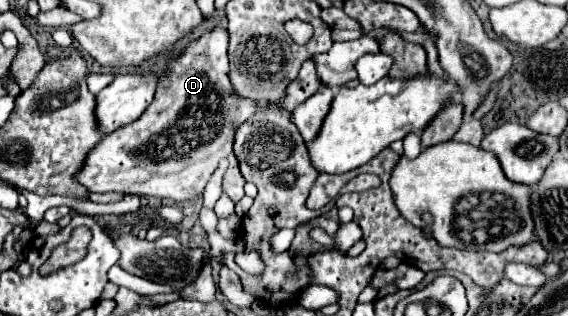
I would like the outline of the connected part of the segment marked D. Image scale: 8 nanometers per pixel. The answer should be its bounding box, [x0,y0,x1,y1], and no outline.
[76,28,324,202]

